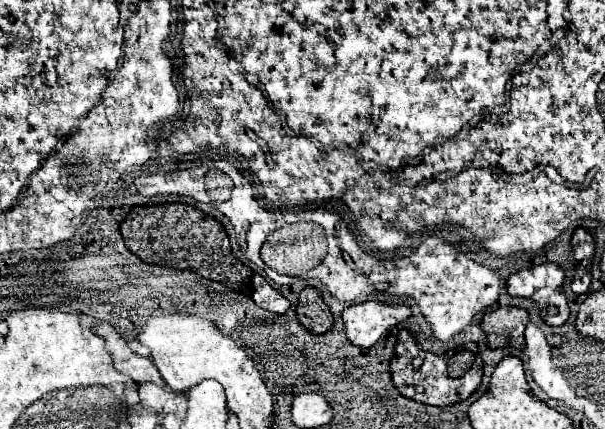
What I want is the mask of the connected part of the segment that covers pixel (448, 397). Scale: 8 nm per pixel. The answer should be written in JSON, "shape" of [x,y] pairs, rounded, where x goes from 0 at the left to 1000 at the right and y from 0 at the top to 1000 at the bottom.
{"shape":[[[673,769],[656,774],[656,802],[650,816],[646,848],[643,848],[643,867],[646,867],[646,886],[653,904],[669,928],[679,928],[706,946],[742,946],[759,932],[772,932],[788,909],[788,900],[795,895],[795,876],[798,876],[795,858],[775,858],[762,881],[745,881],[739,872],[739,834],[726,825],[696,821],[689,797]]]}

